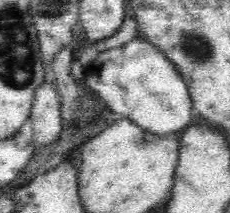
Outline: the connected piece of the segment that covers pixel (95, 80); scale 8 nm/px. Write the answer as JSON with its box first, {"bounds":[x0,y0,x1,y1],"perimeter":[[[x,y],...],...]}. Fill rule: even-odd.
{"bounds":[83,38,193,135],"perimeter":[[[135,38],[123,46],[100,52],[86,68],[83,84],[93,89],[111,112],[131,119],[144,132],[168,135],[185,129],[193,120],[193,103],[179,70],[147,40]]]}

